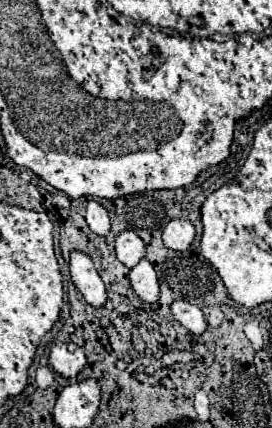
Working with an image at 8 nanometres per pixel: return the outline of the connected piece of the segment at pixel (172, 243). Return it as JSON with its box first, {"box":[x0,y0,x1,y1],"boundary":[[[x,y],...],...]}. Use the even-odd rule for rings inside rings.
{"box":[162,218,196,252],"boundary":[[[176,218],[176,220],[168,222],[164,232],[162,232],[164,246],[170,250],[180,250],[180,252],[190,248],[194,236],[196,236],[194,224],[190,220],[184,220],[184,218]]]}

